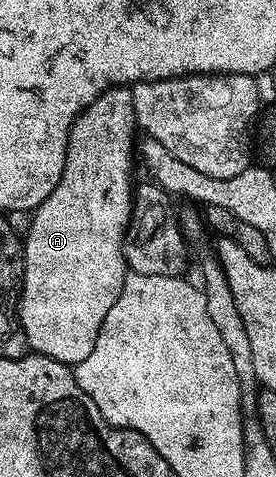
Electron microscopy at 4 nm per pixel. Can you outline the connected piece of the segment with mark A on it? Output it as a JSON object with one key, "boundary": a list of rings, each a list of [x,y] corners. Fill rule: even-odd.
{"boundary":[[[116,85],[112,89],[105,89],[74,120],[74,125],[70,129],[68,147],[66,148],[64,175],[60,175],[60,183],[56,183],[52,195],[48,195],[48,199],[44,199],[44,203],[40,203],[38,208],[33,210],[30,226],[26,228],[24,234],[22,258],[26,260],[26,266],[22,276],[18,319],[22,322],[22,329],[26,332],[27,346],[33,352],[42,354],[43,357],[51,357],[71,367],[79,365],[84,359],[88,359],[89,353],[92,352],[92,347],[96,347],[96,339],[98,338],[100,327],[104,323],[104,315],[108,315],[108,311],[112,311],[112,303],[116,303],[116,299],[124,287],[124,279],[128,272],[124,243],[126,242],[126,228],[130,226],[130,216],[134,210],[134,191],[136,188],[136,180],[134,181],[134,161],[136,165],[136,141],[134,145],[134,133],[137,134],[138,132],[136,107],[132,107],[132,88],[125,85]]]}

